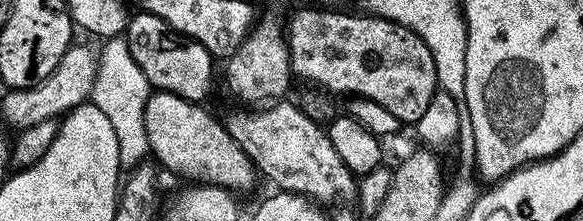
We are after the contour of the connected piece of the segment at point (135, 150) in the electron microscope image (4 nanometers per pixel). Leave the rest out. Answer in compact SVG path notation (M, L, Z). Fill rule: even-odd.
M124 36L110 37L104 45L105 50L100 50L97 58L97 74L91 101L99 107L99 111L103 111L103 115L107 115L111 127L115 127L122 166L136 167L146 160L145 153L150 152L145 108L151 96L151 86L147 75L139 71L139 63L135 63Z

